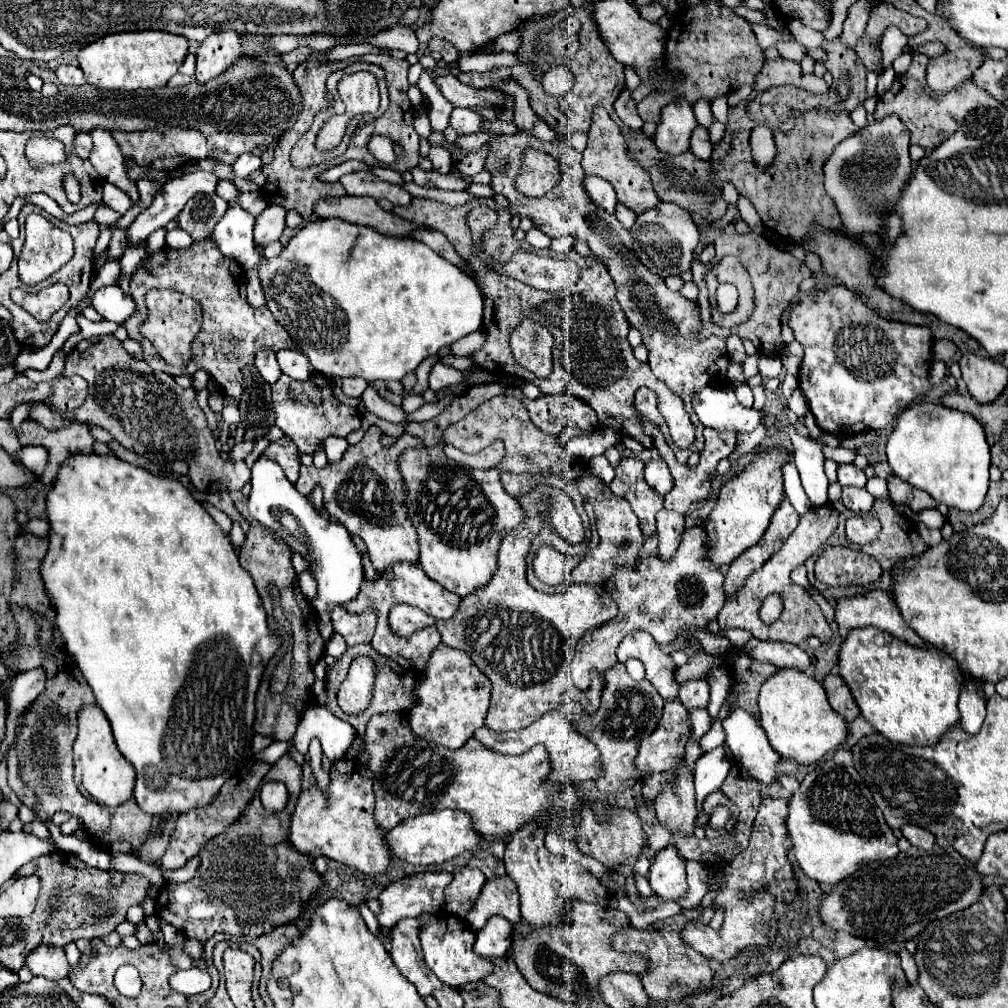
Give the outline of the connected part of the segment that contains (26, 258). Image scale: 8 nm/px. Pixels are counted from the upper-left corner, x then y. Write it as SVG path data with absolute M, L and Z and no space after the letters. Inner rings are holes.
M30 214L25 222L25 242L19 256L19 278L27 286L41 284L53 272L57 272L63 264L73 258L73 240L67 232L49 224L43 216Z

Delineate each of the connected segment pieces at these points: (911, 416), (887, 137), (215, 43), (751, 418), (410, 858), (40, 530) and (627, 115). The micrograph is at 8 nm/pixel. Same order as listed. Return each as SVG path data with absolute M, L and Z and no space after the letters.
M917 402L903 410L887 440L891 472L925 490L935 502L945 502L965 512L975 512L989 486L989 444L983 426L959 410L943 404Z
M897 114L873 122L855 136L843 140L825 164L825 190L835 200L843 226L851 232L881 232L887 202L895 200L911 174L909 130Z
M213 32L211 36L207 36L207 40L201 42L197 50L195 80L205 86L209 80L227 72L241 58L253 58L255 62L263 62L261 56L249 56L243 50L243 42L237 32Z
M705 386L691 394L693 410L703 426L717 430L753 432L761 420L761 412L753 408L743 408L731 386Z
M433 810L427 814L419 814L415 818L407 818L399 822L395 828L391 828L385 834L385 842L393 856L409 862L409 864L441 864L449 858L455 858L463 854L465 850L471 850L479 842L479 834L471 828L471 818L467 818L459 810Z
M31 518L25 526L21 526L21 532L31 532L37 536L47 536L49 532L49 522L43 518Z
M623 90L623 92L619 94L619 98L617 98L617 102L615 102L615 112L617 112L617 116L619 116L629 128L641 130L643 120L641 120L641 116L637 114L637 106L635 106L629 90Z

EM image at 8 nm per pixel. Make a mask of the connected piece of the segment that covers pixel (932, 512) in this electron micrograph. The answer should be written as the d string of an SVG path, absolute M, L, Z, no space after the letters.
M937 508L919 510L919 512L915 512L915 516L917 516L917 520L919 520L921 524L925 524L927 528L941 528L943 522L945 522L945 518L941 516L941 512L939 512Z

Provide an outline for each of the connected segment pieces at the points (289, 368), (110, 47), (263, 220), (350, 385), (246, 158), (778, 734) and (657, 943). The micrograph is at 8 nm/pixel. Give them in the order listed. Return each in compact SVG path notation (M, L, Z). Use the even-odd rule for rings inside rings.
M279 350L277 362L281 366L281 372L293 380L307 380L313 374L311 364L301 350Z
M161 30L115 32L107 34L93 44L85 46L79 56L79 68L83 70L89 84L103 90L139 90L139 88L161 88L177 72L189 42L183 36L171 36Z
M269 204L257 218L255 218L255 242L265 246L281 238L285 228L285 208Z
M343 378L343 392L351 398L359 398L369 384L363 378Z
M251 152L241 154L241 156L233 162L233 174L235 174L237 178L247 178L251 172L255 172L255 170L259 170L259 168L262 168L261 158L255 156L255 154L251 154Z
M777 670L759 692L759 726L775 752L799 764L813 764L847 738L847 722L833 712L823 686L801 670Z
M671 916L667 920L659 920L659 922L653 922L647 930L637 930L633 926L625 926L623 932L617 932L613 934L613 950L617 952L635 952L635 954L641 954L647 962L649 962L649 968L645 972L639 974L639 980L647 992L649 998L653 1000L681 1000L693 992L701 992L701 990L713 989L713 972L709 966L709 961L703 954L695 952L693 948L689 948L683 938L681 938L681 928L685 924L685 916Z

